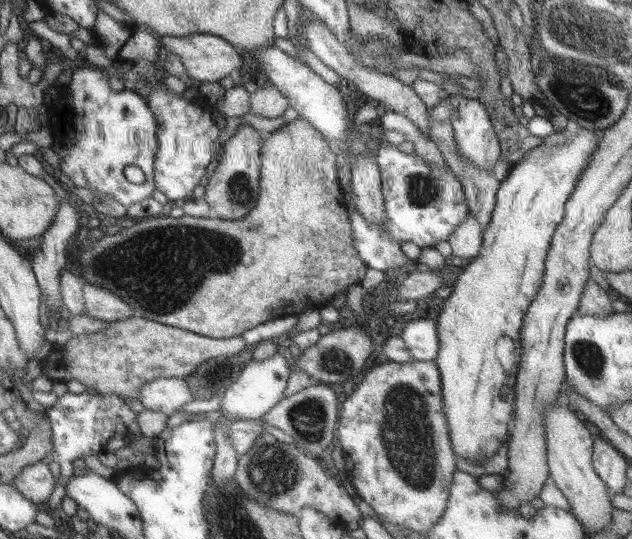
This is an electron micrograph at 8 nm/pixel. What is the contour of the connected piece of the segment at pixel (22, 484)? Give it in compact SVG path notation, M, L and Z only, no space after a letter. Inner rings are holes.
M39 460L37 464L21 470L21 472L13 478L11 486L17 490L17 494L25 496L29 502L43 506L43 502L45 502L45 500L49 498L49 494L53 492L55 482L57 482L57 480L51 476L47 464L43 464L43 462Z

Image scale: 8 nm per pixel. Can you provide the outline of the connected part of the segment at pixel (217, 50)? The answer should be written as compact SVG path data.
M193 34L193 36L163 36L161 38L163 48L169 54L179 56L179 60L183 62L187 76L191 80L199 80L199 82L219 82L219 78L235 72L241 68L241 58L235 52L233 44L229 44L225 38L215 36L215 34Z

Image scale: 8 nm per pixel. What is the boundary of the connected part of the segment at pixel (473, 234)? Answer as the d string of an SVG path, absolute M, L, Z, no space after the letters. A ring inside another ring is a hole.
M471 214L465 218L465 224L459 224L447 238L447 244L453 248L453 256L461 258L463 262L469 262L479 254L481 242L483 230Z

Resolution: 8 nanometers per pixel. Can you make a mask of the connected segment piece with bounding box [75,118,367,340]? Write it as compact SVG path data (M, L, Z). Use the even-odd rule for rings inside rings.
M297 118L297 120L281 126L281 130L275 130L275 132L263 136L263 142L261 142L261 194L257 198L257 206L253 208L253 212L249 212L249 216L245 216L241 220L193 218L193 216L181 216L181 218L159 216L159 218L151 218L151 220L133 220L133 222L125 224L123 230L113 236L103 236L101 240L97 240L91 246L83 244L83 252L79 254L79 258L75 258L75 260L79 260L79 262L75 262L75 266L81 268L81 278L85 278L83 282L107 288L109 292L117 294L135 310L137 318L155 320L155 322L171 326L171 328L187 330L187 332L207 336L207 338L225 340L225 338L241 336L241 332L251 330L259 324L265 324L273 318L299 316L305 308L321 310L325 304L329 304L333 300L335 294L347 292L347 288L351 288L353 284L361 284L361 280L367 272L367 266L361 260L361 256L353 244L353 226L349 224L347 214L349 212L345 212L343 194L337 186L337 166L335 166L335 156L329 150L329 142L305 118Z

